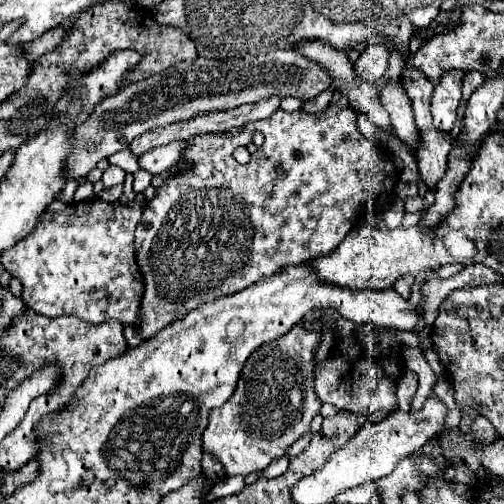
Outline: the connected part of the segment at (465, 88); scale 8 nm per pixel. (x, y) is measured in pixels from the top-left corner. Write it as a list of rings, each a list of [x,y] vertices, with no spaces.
[[[477,71],[467,73],[463,79],[461,103],[466,103],[482,83],[484,83],[484,76],[481,73]]]

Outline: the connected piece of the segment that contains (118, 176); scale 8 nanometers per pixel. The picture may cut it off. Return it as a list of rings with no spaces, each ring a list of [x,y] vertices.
[[[109,166],[105,172],[103,172],[103,184],[105,186],[113,186],[113,184],[123,184],[123,180],[125,180],[125,172],[121,170],[121,168],[117,168],[117,166]]]

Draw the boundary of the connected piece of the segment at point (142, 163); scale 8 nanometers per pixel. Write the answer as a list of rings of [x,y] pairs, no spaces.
[[[171,142],[167,146],[153,148],[143,156],[139,156],[139,168],[147,170],[151,176],[159,176],[177,164],[183,148],[185,148],[185,142]]]

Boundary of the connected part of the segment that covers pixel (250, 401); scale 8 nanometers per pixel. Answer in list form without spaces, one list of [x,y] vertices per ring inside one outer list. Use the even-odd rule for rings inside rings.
[[[301,324],[293,326],[281,340],[273,340],[265,346],[259,346],[245,362],[241,370],[241,378],[237,382],[235,394],[221,406],[211,410],[209,424],[203,432],[203,452],[213,454],[225,468],[225,476],[249,476],[251,472],[259,472],[271,464],[271,460],[281,458],[287,448],[297,442],[307,430],[311,420],[319,414],[321,400],[313,390],[313,374],[315,374],[315,352],[319,348],[321,334],[315,330],[307,330]]]

